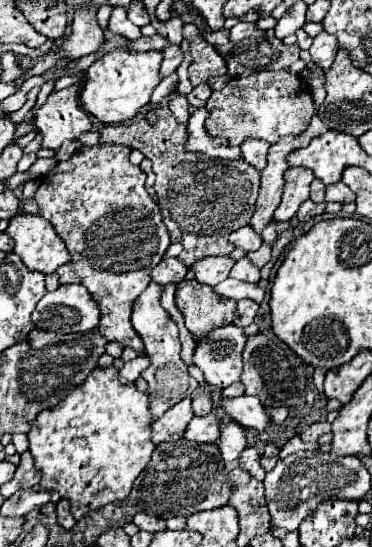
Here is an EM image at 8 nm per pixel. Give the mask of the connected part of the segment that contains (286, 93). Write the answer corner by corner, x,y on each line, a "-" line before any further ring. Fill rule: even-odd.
262,70
246,78
232,78
220,92
212,92
206,104
210,116
204,122
210,136
226,138
232,146
240,146
248,138
278,142
282,136
300,134
314,116
314,102
308,84
286,70

